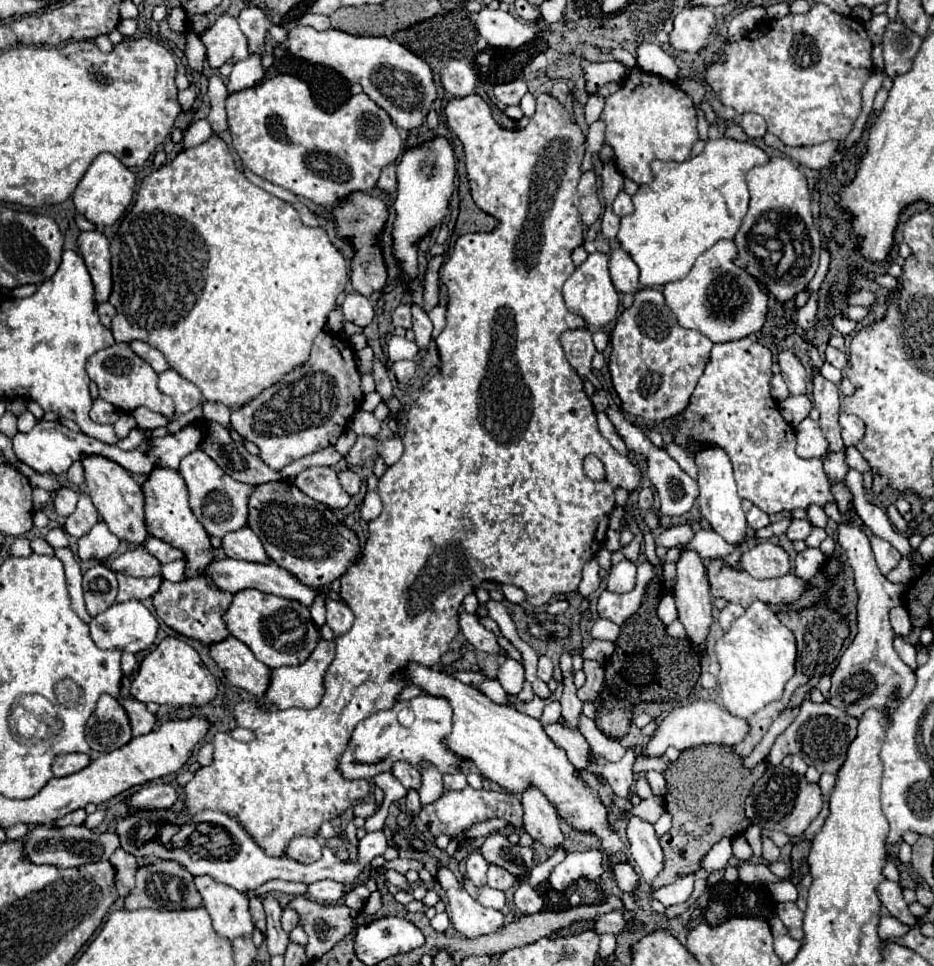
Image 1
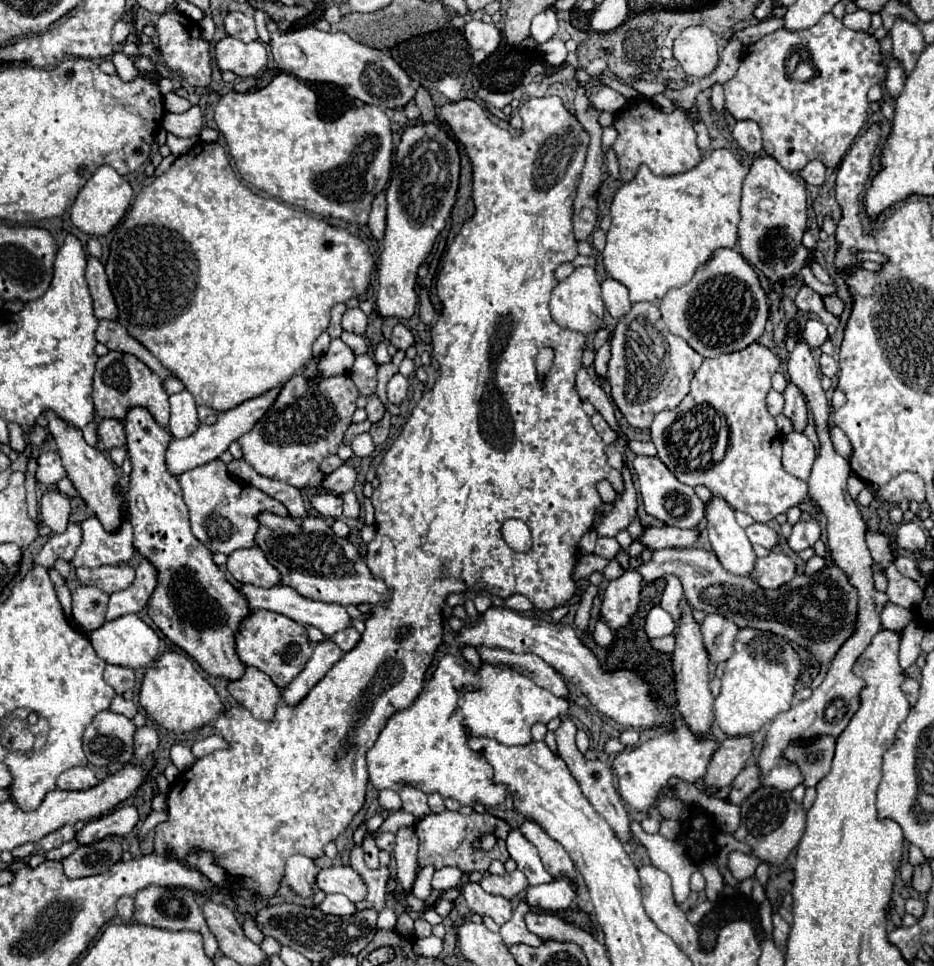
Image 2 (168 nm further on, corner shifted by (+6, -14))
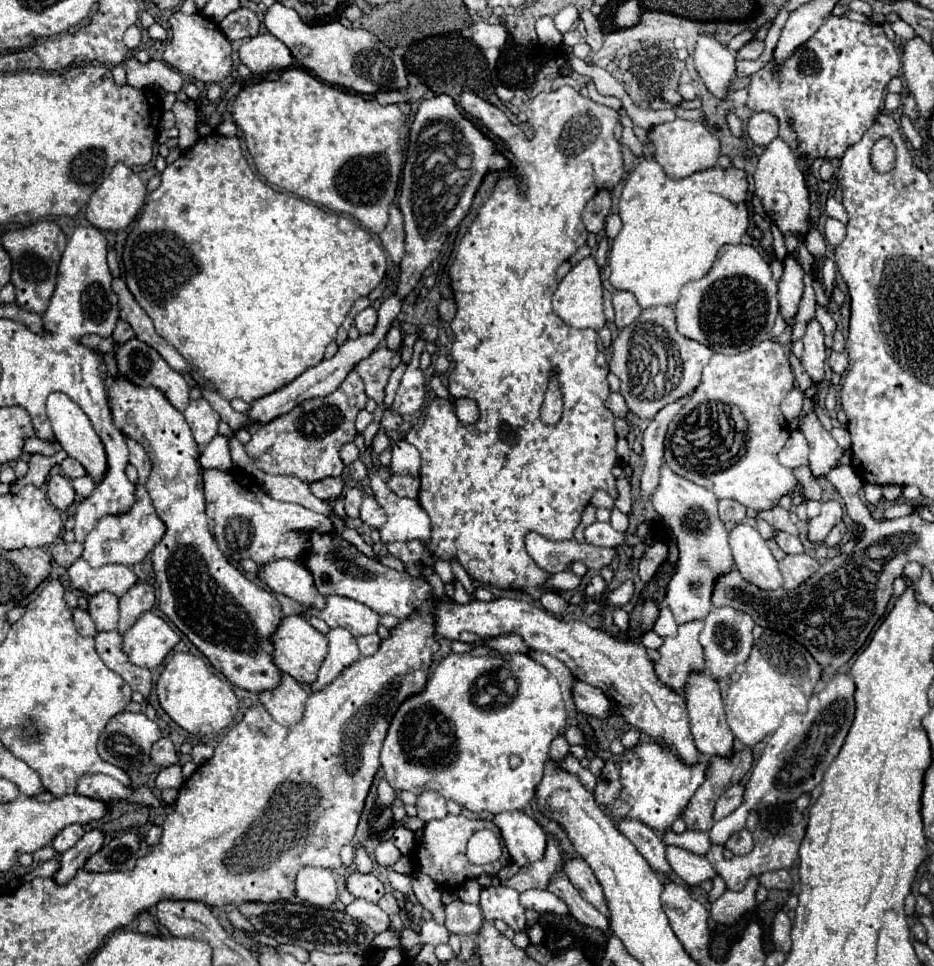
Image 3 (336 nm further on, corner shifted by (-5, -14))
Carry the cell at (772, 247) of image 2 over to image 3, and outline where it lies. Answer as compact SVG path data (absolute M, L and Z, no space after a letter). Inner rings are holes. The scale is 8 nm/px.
M774 138L766 146L764 154L758 158L758 166L754 172L754 194L760 198L764 212L772 216L782 234L792 232L796 236L806 236L806 232L810 230L810 192L806 176L798 170L796 158L784 140Z

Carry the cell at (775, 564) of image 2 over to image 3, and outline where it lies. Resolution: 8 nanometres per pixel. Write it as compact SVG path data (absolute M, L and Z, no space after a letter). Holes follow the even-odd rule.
M788 554L778 562L778 566L780 566L782 578L784 578L786 590L800 586L806 578L810 578L820 568L820 564L814 558L810 558L808 554Z

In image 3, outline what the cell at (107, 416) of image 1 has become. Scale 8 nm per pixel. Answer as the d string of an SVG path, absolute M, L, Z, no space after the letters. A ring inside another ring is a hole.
M126 436L126 446L128 446L128 450L130 450L130 464L138 468L138 476L140 476L138 484L144 484L146 478L148 478L148 474L150 474L148 454L146 454L146 450L144 450L136 440L132 440L132 438L128 438L128 436Z

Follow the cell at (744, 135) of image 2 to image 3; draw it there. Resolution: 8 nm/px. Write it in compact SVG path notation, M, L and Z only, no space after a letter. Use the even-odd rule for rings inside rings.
M756 112L748 118L748 136L758 146L768 146L778 136L778 120L768 112Z

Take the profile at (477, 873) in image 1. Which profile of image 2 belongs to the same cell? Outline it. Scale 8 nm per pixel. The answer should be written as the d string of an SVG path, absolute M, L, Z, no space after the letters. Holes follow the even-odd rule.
M467 882L463 886L463 896L465 902L469 906L471 912L479 914L479 916L489 916L493 918L499 926L505 924L511 918L511 902L503 896L495 896L495 894L487 894L479 884Z

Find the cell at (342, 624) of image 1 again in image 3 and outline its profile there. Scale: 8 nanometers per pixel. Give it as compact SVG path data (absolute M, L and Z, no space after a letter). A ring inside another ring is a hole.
M368 634L368 636L358 636L358 648L362 652L362 656L372 656L376 654L378 646L380 646L380 636L378 634Z

